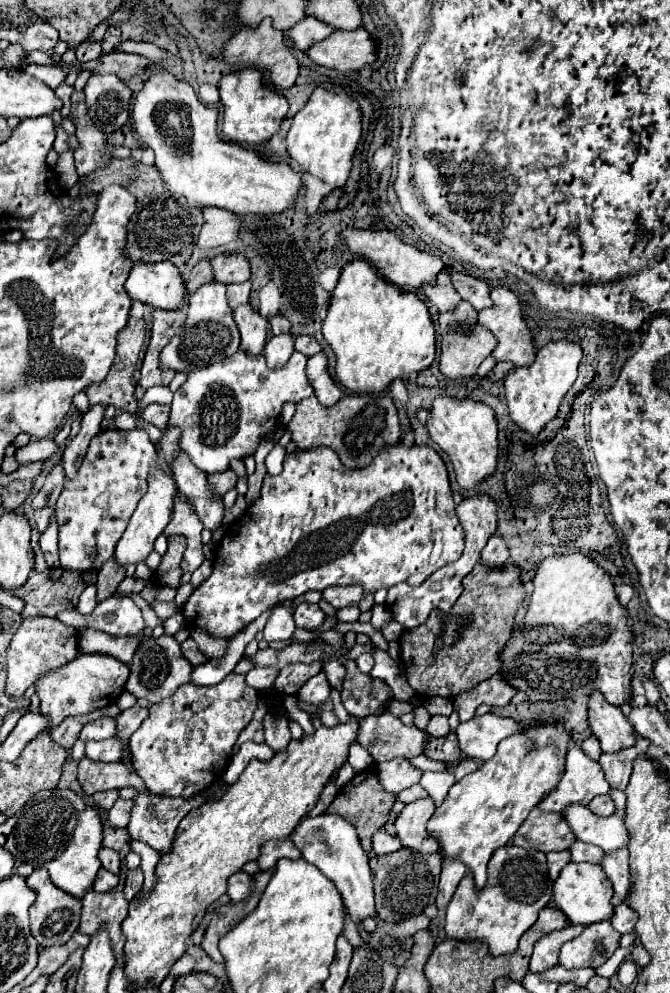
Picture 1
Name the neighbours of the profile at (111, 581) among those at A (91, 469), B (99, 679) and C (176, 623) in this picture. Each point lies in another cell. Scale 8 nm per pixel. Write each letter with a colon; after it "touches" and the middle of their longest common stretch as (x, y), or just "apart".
A: touches (103, 564)
B: apart
C: apart

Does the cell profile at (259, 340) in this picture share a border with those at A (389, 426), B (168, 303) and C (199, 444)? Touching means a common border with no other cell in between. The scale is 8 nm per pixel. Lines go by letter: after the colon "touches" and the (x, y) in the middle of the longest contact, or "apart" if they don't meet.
A: apart
B: apart
C: touches (249, 355)

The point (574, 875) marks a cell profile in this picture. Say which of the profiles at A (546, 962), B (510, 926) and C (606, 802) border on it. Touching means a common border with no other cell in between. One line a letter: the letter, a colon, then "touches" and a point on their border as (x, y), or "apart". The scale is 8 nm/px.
A: touches (576, 923)
B: touches (552, 890)
C: apart

